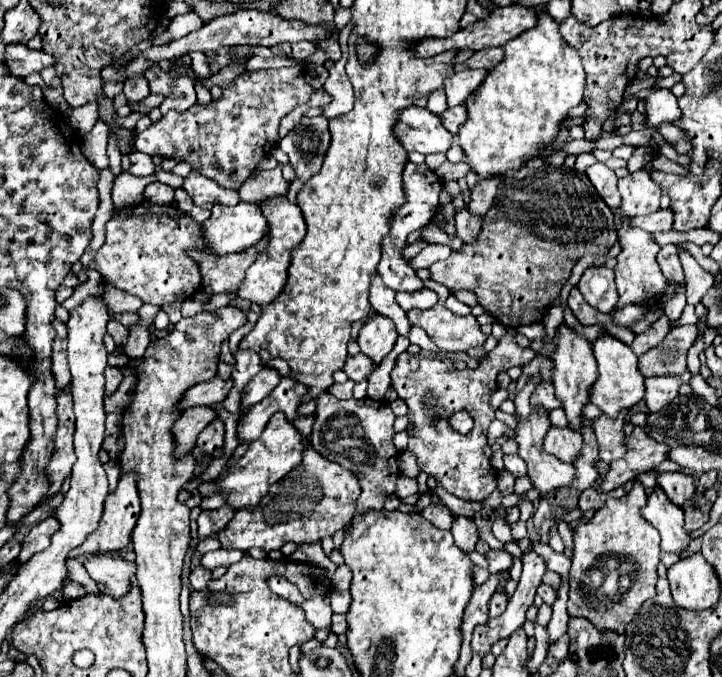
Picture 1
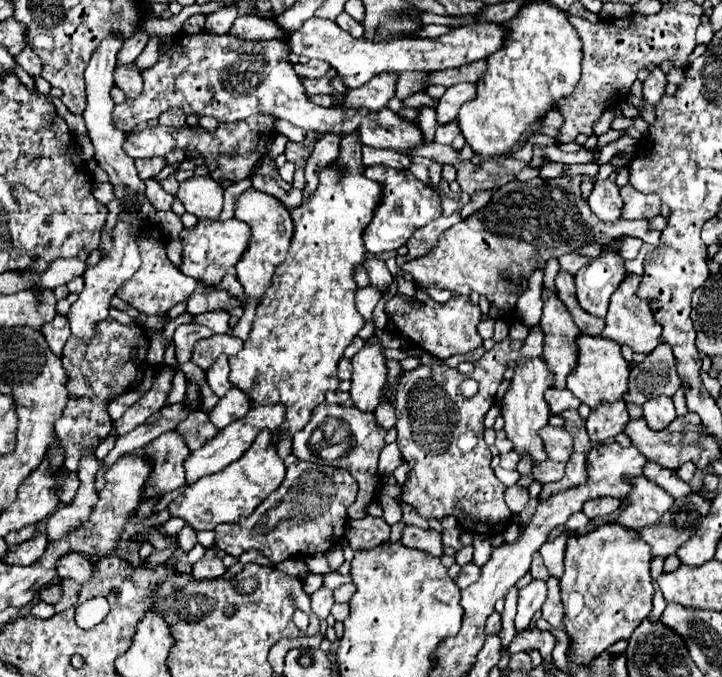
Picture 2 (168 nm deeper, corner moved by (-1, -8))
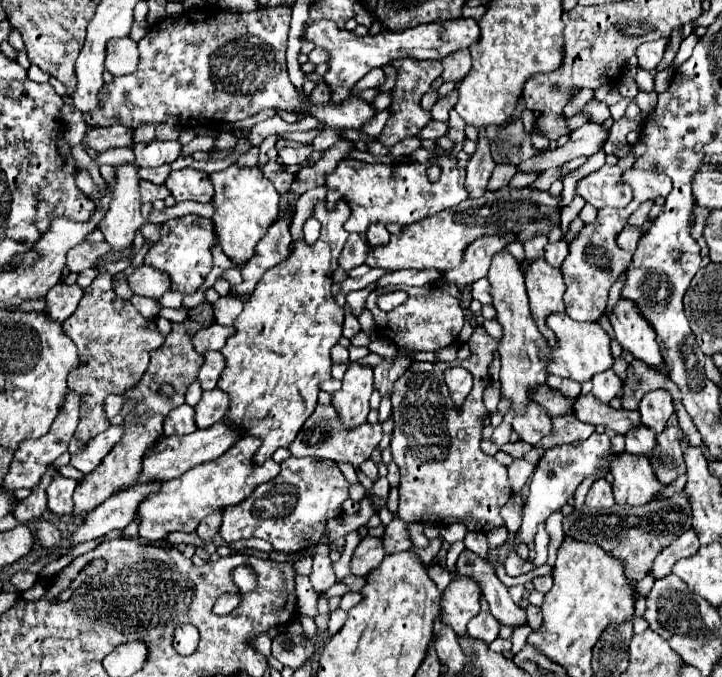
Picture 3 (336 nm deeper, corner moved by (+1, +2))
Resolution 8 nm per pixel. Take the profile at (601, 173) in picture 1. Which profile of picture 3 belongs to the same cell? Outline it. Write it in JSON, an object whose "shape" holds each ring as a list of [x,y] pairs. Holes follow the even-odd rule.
{"shape":[[[603,166],[579,180],[577,192],[595,208],[623,208],[631,202],[631,188],[621,180],[619,166]]]}

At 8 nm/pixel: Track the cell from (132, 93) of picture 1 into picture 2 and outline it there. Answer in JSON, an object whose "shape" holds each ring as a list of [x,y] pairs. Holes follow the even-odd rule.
{"shape":[[[133,62],[117,66],[115,86],[119,86],[125,92],[127,98],[137,98],[139,96],[139,92],[143,90],[143,80],[141,80],[141,74],[139,74],[139,70]]]}

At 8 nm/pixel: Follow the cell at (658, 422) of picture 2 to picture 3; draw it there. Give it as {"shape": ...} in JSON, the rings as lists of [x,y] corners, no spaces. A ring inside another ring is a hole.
{"shape":[[[651,390],[639,402],[641,420],[647,428],[655,430],[657,434],[665,428],[669,416],[673,414],[673,400],[667,390]]]}

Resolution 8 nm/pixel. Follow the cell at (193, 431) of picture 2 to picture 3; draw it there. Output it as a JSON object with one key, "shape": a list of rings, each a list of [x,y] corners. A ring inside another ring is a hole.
{"shape":[[[183,404],[177,410],[169,412],[169,418],[165,418],[165,436],[173,436],[173,434],[191,434],[195,432],[195,412],[193,406]]]}

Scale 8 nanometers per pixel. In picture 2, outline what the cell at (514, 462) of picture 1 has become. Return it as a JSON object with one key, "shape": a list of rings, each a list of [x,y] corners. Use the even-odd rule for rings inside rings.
{"shape":[[[515,450],[505,452],[505,454],[499,454],[499,458],[501,458],[501,468],[505,468],[505,470],[515,470],[517,468],[519,454]]]}

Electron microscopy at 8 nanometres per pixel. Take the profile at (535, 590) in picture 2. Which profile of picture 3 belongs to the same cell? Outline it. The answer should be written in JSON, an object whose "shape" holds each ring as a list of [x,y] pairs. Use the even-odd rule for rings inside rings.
{"shape":[[[541,526],[541,530],[537,530],[537,538],[535,538],[535,558],[533,558],[535,568],[539,568],[547,562],[547,544],[549,544],[549,534],[547,534],[545,526]]]}

